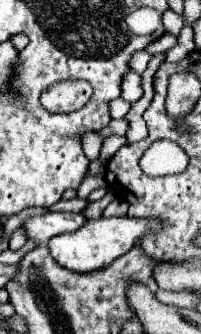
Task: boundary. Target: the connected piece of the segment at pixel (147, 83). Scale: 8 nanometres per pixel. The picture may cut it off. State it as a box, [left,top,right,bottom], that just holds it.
[127,53,165,143]

